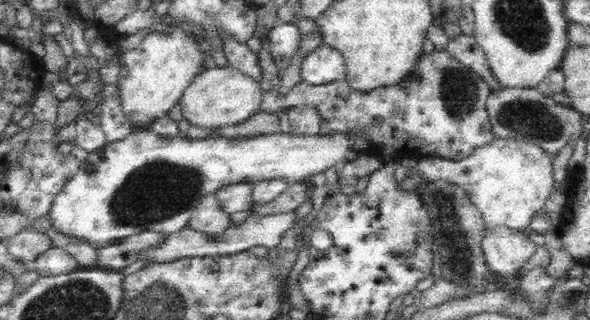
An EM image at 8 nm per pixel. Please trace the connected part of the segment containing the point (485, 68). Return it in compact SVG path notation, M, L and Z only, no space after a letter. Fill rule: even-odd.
M460 35L457 39L449 41L448 46L451 53L471 67L483 83L487 85L490 92L508 88L491 69L491 65L485 56L485 51L476 41L474 36Z

